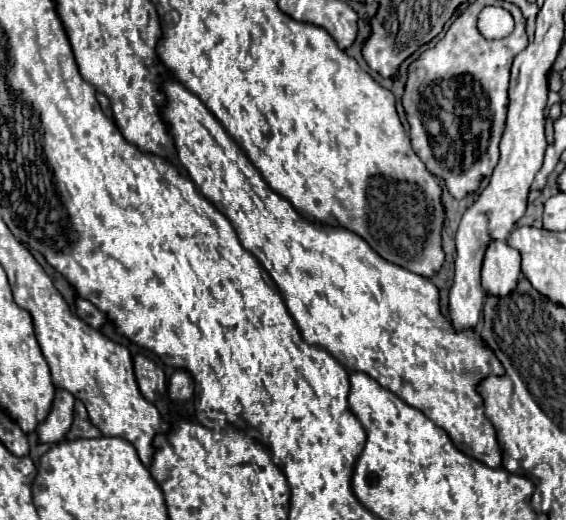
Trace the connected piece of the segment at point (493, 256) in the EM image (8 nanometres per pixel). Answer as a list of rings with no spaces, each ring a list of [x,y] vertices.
[[[492,240],[484,254],[482,264],[482,286],[488,294],[510,294],[514,290],[520,270],[518,252],[502,240]]]

